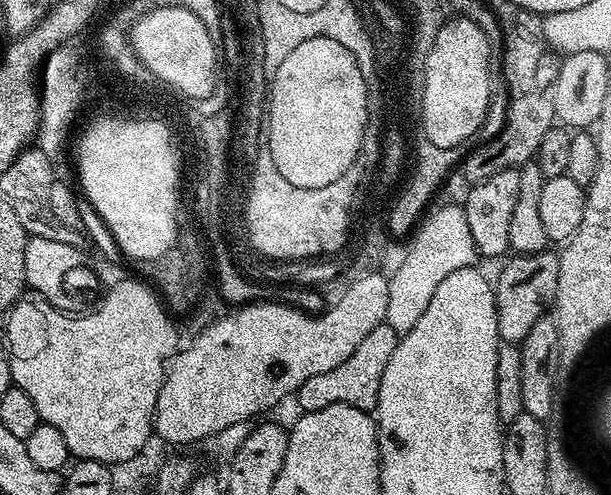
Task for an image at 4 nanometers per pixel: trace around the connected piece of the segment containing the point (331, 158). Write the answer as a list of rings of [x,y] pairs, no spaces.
[[[311,38],[287,58],[281,59],[283,67],[271,76],[271,87],[267,92],[267,135],[271,157],[275,166],[291,186],[318,188],[331,186],[335,178],[343,175],[356,164],[356,155],[361,150],[365,123],[368,120],[364,88],[358,75],[362,65],[339,42],[331,38]]]

